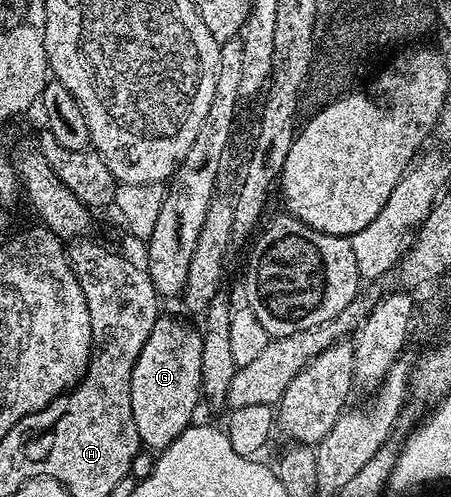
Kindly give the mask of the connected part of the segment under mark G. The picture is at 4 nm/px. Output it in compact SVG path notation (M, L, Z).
M157 316L130 381L134 425L145 448L164 450L191 426L194 409L202 397L202 339L203 334L186 322L176 317Z

